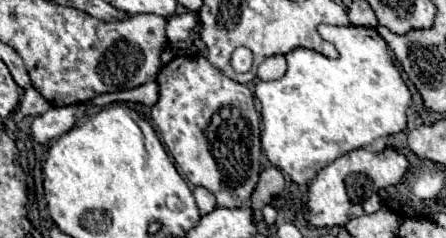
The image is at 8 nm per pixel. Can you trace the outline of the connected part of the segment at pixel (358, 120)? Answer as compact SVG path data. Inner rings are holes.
M321 24L321 38L335 44L339 58L329 60L313 50L297 48L291 50L287 58L287 72L283 78L273 82L257 82L255 96L263 104L263 132L261 146L273 166L287 172L297 184L309 182L317 170L325 168L329 162L339 156L365 148L371 142L403 132L407 128L407 106L411 104L411 92L395 66L393 56L389 54L387 42L375 28L359 28L359 26L329 26Z

